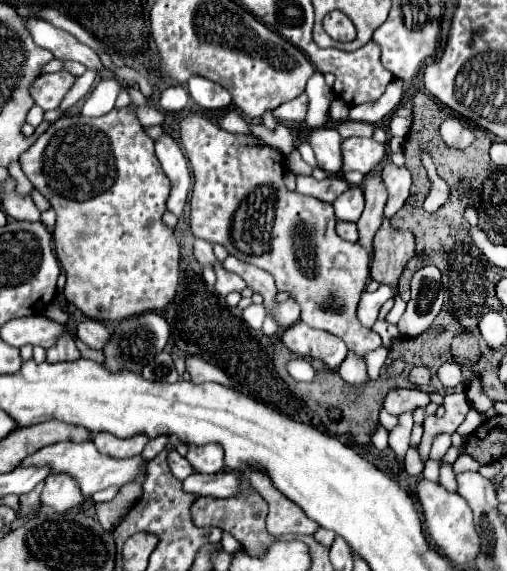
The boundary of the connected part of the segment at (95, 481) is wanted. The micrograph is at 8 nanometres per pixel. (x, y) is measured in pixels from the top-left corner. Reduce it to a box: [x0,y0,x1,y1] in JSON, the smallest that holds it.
[19,441,145,497]

